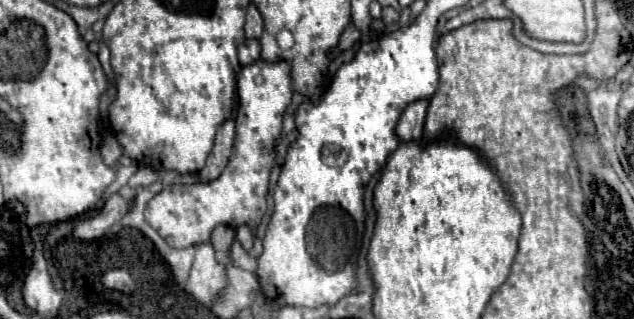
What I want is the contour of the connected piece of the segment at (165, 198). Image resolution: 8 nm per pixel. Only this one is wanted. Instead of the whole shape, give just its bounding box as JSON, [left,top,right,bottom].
[145,60,293,248]

